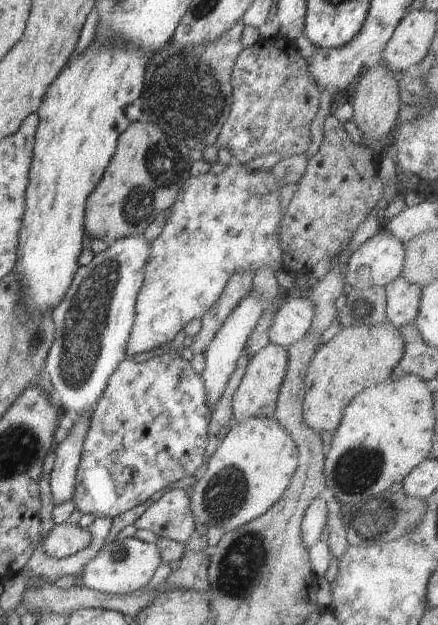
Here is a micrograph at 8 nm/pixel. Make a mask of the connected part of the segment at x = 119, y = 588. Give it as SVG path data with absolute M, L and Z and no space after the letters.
M139 535L123 539L115 538L85 564L78 583L86 588L104 592L104 594L132 594L147 586L160 562L163 562L160 550L156 548L152 539L143 541Z

